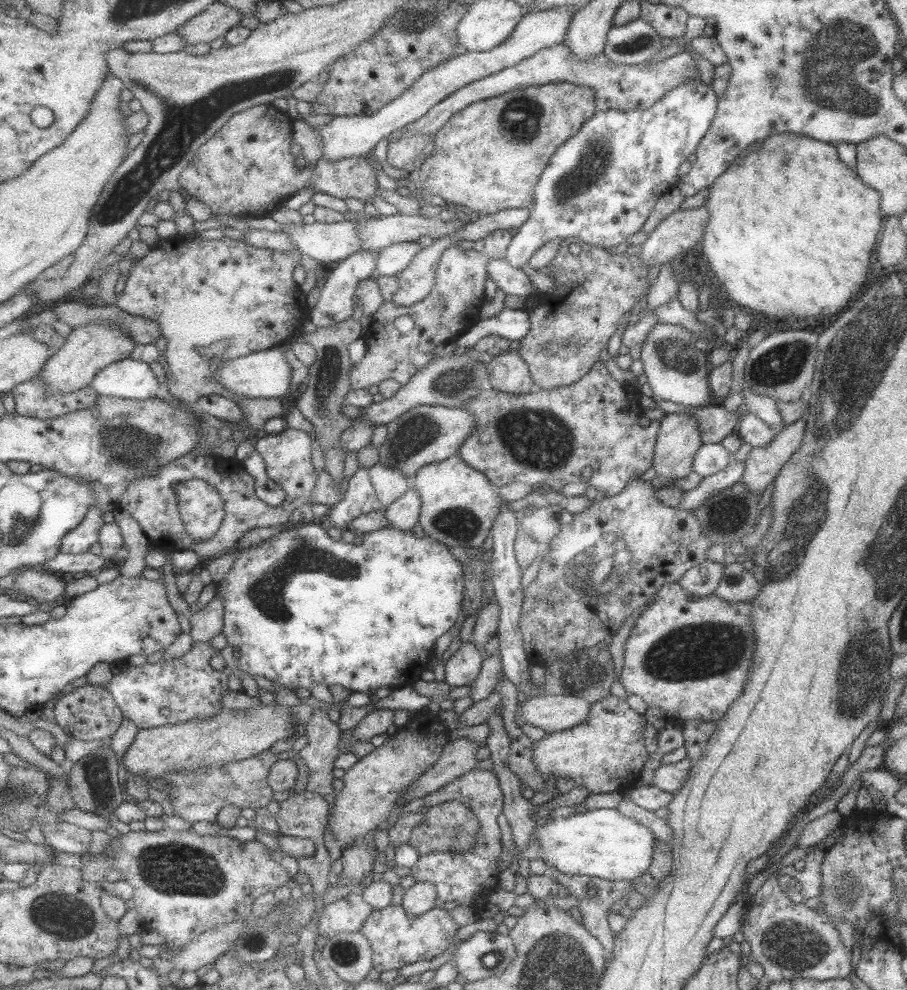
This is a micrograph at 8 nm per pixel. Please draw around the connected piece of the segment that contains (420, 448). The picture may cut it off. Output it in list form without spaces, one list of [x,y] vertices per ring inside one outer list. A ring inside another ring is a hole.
[[[420,404],[397,416],[387,425],[387,436],[377,454],[377,463],[392,466],[411,479],[424,465],[442,462],[457,453],[467,435],[475,429],[475,418],[465,409]]]

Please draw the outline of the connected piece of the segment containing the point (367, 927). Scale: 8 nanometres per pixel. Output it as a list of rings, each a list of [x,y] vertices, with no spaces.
[[[390,904],[381,910],[372,910],[359,932],[367,938],[371,946],[372,967],[382,973],[401,969],[412,962],[431,961],[447,950],[458,928],[450,918],[449,911],[441,907],[432,907],[427,913],[415,916],[407,914],[400,905]]]

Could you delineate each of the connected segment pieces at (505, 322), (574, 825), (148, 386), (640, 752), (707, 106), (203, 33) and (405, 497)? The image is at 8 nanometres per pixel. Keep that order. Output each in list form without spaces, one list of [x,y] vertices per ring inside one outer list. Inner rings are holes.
[[[503,307],[494,316],[477,321],[456,338],[456,346],[473,347],[482,336],[496,334],[505,340],[519,340],[527,334],[530,322],[527,310]]]
[[[596,808],[550,823],[538,823],[530,839],[537,838],[539,858],[555,870],[569,874],[597,876],[603,880],[633,880],[648,872],[656,838],[640,822],[627,818],[617,809]]]
[[[129,357],[103,369],[92,387],[99,395],[146,401],[157,396],[159,380],[148,362]]]
[[[611,694],[598,702],[591,703],[587,718],[565,730],[553,732],[534,742],[532,750],[532,762],[536,771],[539,771],[545,778],[549,774],[557,777],[569,777],[576,786],[584,786],[589,794],[613,792],[623,793],[625,790],[636,786],[640,778],[641,768],[647,760],[648,753],[643,747],[643,730],[646,721],[644,716],[637,714],[629,708],[626,702]]]
[[[687,80],[663,93],[646,109],[619,110],[597,108],[591,118],[581,123],[580,129],[563,141],[551,154],[533,189],[533,200],[528,208],[529,218],[511,237],[503,257],[513,268],[527,263],[528,258],[545,242],[554,238],[577,237],[585,244],[609,249],[639,231],[653,210],[659,196],[676,186],[679,165],[707,132],[716,111],[718,96],[701,80]]]
[[[215,2],[214,5],[209,6],[209,8],[202,14],[199,14],[198,17],[191,18],[191,21],[188,21],[186,25],[178,28],[178,33],[184,38],[184,42],[186,42],[184,50],[186,50],[187,46],[195,46],[196,44],[203,43],[207,44],[208,42],[217,40],[217,38],[221,38],[221,36],[225,37],[231,27],[239,24],[240,18],[241,13],[239,13],[239,11],[227,7],[225,3]]]
[[[409,487],[407,492],[399,496],[391,505],[382,509],[383,515],[389,527],[399,530],[411,530],[413,524],[418,521],[419,495]]]

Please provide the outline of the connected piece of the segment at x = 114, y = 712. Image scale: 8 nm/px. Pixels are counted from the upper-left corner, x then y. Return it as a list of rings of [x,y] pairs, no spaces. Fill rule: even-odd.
[[[86,684],[74,690],[66,691],[54,706],[55,721],[65,732],[79,740],[103,740],[112,738],[123,724],[123,711],[117,705],[113,693],[105,685]]]

